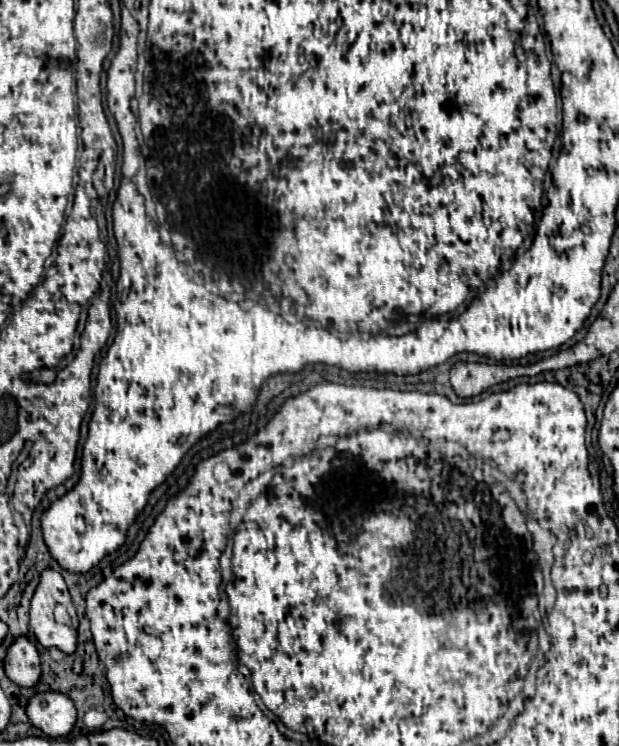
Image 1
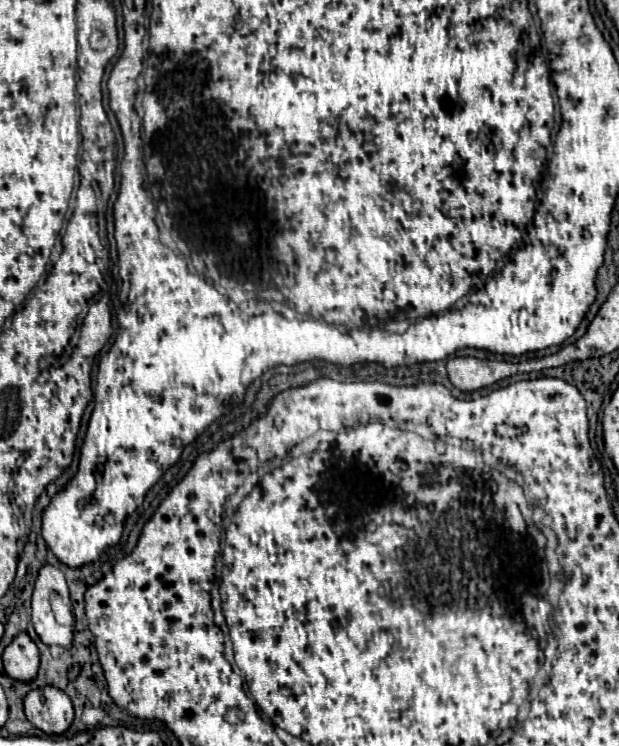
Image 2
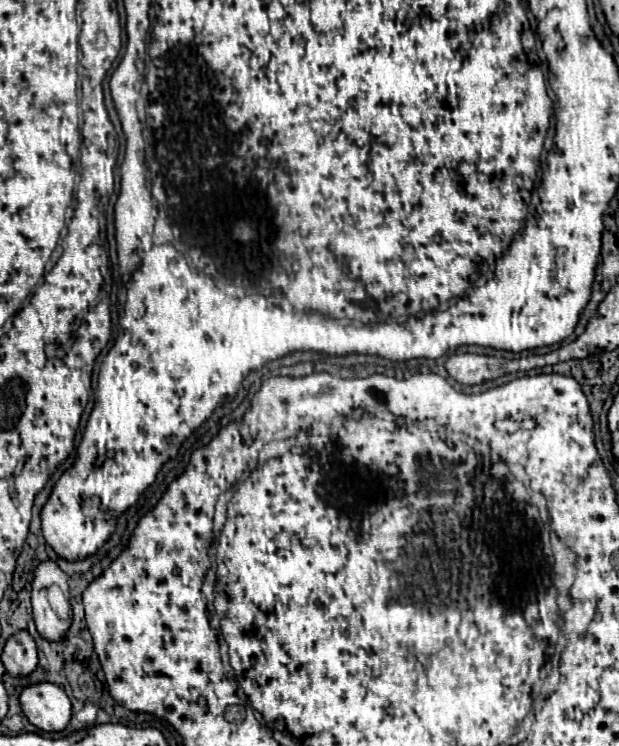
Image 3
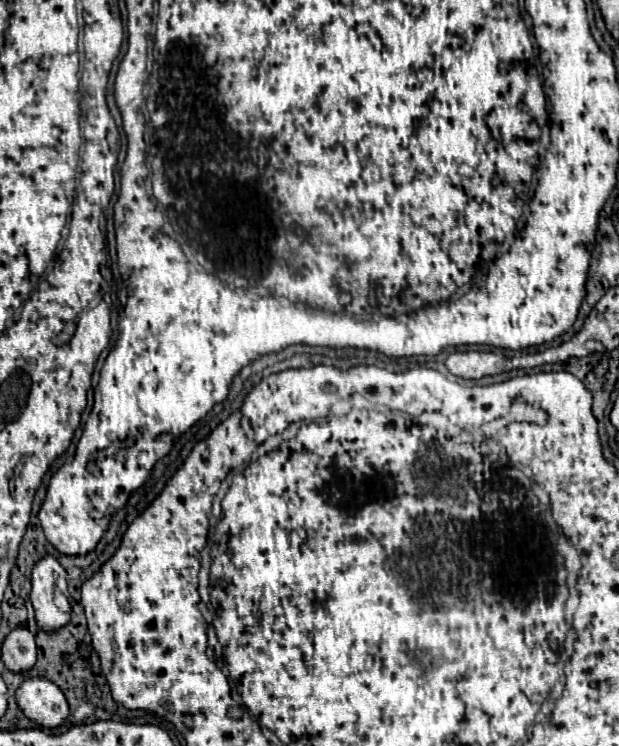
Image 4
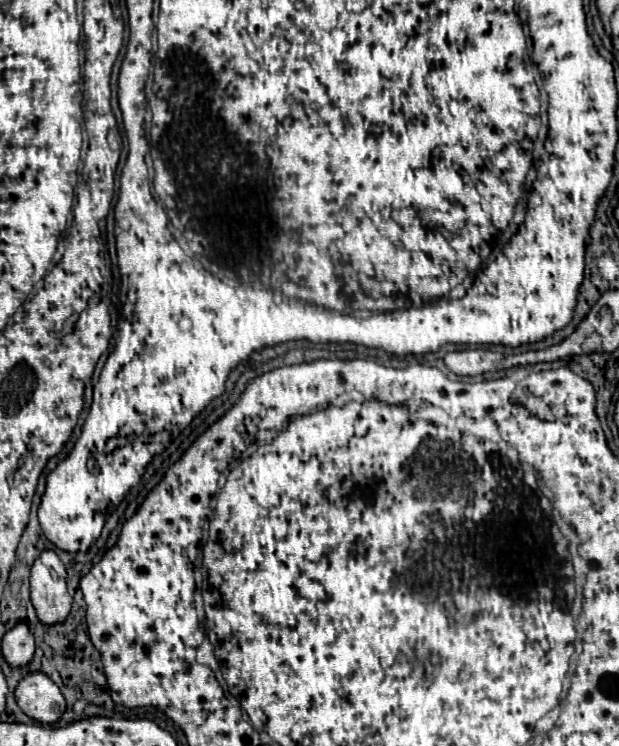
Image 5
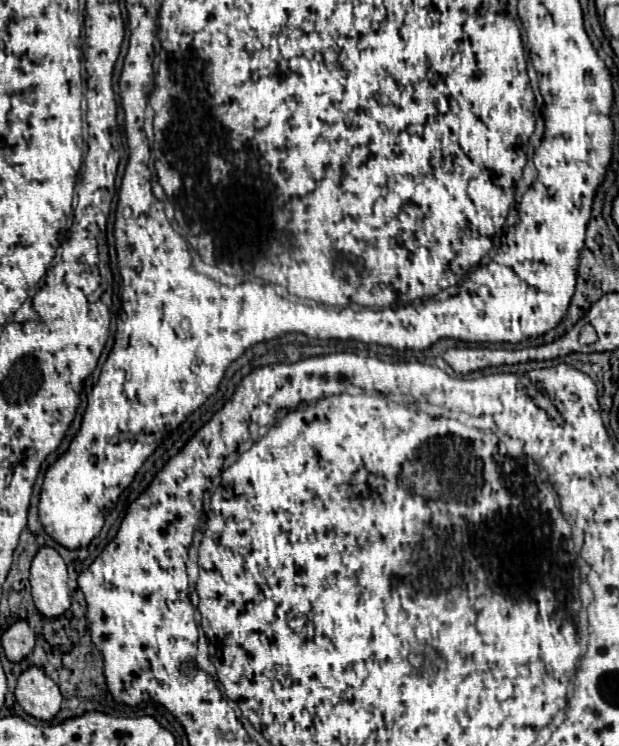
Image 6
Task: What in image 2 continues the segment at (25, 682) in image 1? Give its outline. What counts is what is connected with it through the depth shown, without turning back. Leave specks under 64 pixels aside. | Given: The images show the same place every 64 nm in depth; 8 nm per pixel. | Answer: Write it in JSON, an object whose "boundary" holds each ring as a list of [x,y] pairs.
{"boundary":[[[26,632],[16,636],[2,656],[4,672],[18,682],[32,682],[38,674],[40,652]]]}

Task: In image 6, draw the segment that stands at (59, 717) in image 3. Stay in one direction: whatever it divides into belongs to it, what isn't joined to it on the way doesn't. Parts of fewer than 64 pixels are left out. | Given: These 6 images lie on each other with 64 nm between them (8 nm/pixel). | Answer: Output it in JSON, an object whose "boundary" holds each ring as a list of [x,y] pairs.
{"boundary":[[[36,666],[20,674],[14,694],[24,712],[38,720],[52,720],[60,712],[64,700],[56,682]]]}

